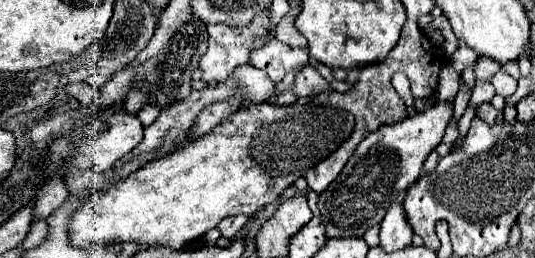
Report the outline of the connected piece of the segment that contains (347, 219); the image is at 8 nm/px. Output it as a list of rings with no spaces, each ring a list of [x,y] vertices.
[[[438,101],[414,117],[406,117],[394,125],[384,125],[368,135],[348,159],[338,179],[330,183],[318,199],[328,237],[362,237],[372,225],[378,225],[388,207],[418,179],[426,157],[442,141],[452,117],[454,103]]]

